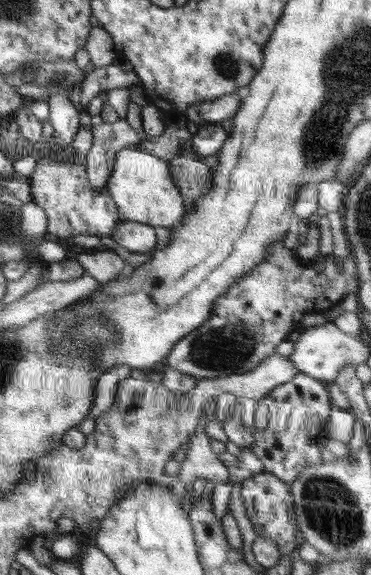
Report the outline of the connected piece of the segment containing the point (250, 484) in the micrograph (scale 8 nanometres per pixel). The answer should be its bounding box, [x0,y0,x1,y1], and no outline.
[241,472,299,555]

